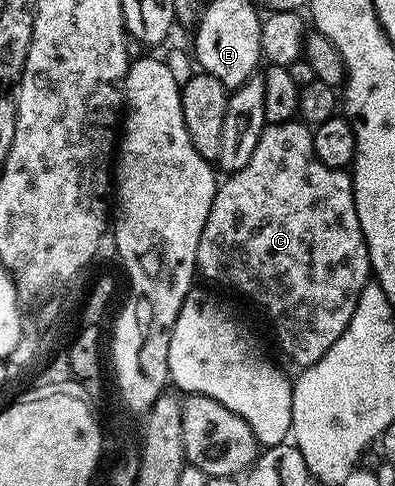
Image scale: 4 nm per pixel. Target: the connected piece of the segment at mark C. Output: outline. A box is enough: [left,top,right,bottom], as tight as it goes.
[196,119,371,369]

